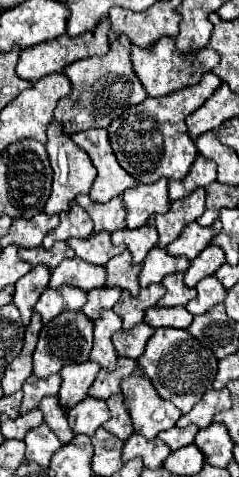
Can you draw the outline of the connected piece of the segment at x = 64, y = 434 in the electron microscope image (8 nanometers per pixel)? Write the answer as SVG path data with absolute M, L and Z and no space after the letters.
M57 396L45 398L45 400L39 404L39 410L43 412L47 426L55 432L55 436L59 438L61 444L65 444L65 442L69 442L69 438L73 438L73 432L71 432L69 426L67 426L67 416L65 416L67 410L59 404L59 398L57 398Z

